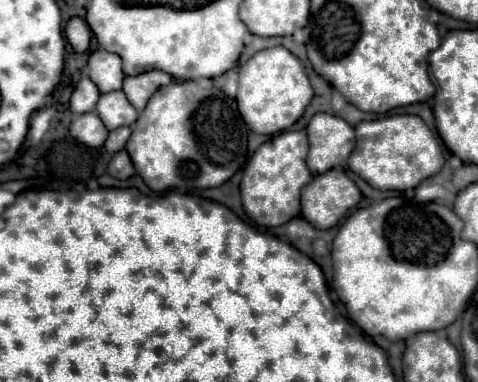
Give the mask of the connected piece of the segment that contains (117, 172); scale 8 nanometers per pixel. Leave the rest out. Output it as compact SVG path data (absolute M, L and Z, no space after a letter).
M120 150L112 156L108 164L108 172L112 178L118 178L118 180L128 180L130 176L134 176L134 168L132 168L132 162L126 150Z

